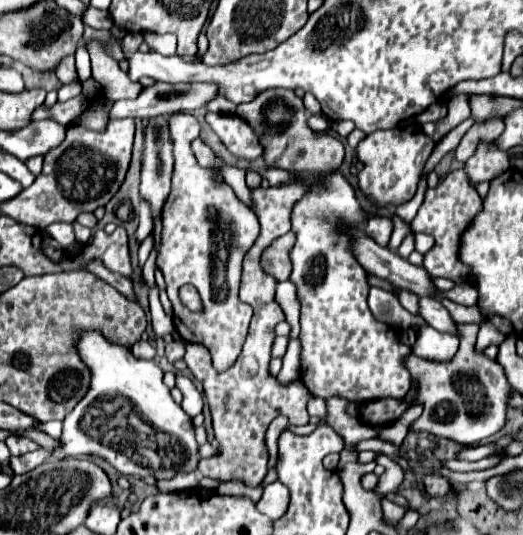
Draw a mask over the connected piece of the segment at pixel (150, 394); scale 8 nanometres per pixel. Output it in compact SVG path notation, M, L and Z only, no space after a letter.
M81 332L75 346L83 364L91 370L91 388L79 400L79 404L63 420L63 432L59 446L49 450L49 458L71 458L71 456L101 456L121 474L133 478L153 476L155 480L173 478L177 472L197 470L197 442L193 436L191 418L179 404L173 402L169 388L163 384L163 370L153 360L141 360L131 354L127 346L109 342L101 332Z

